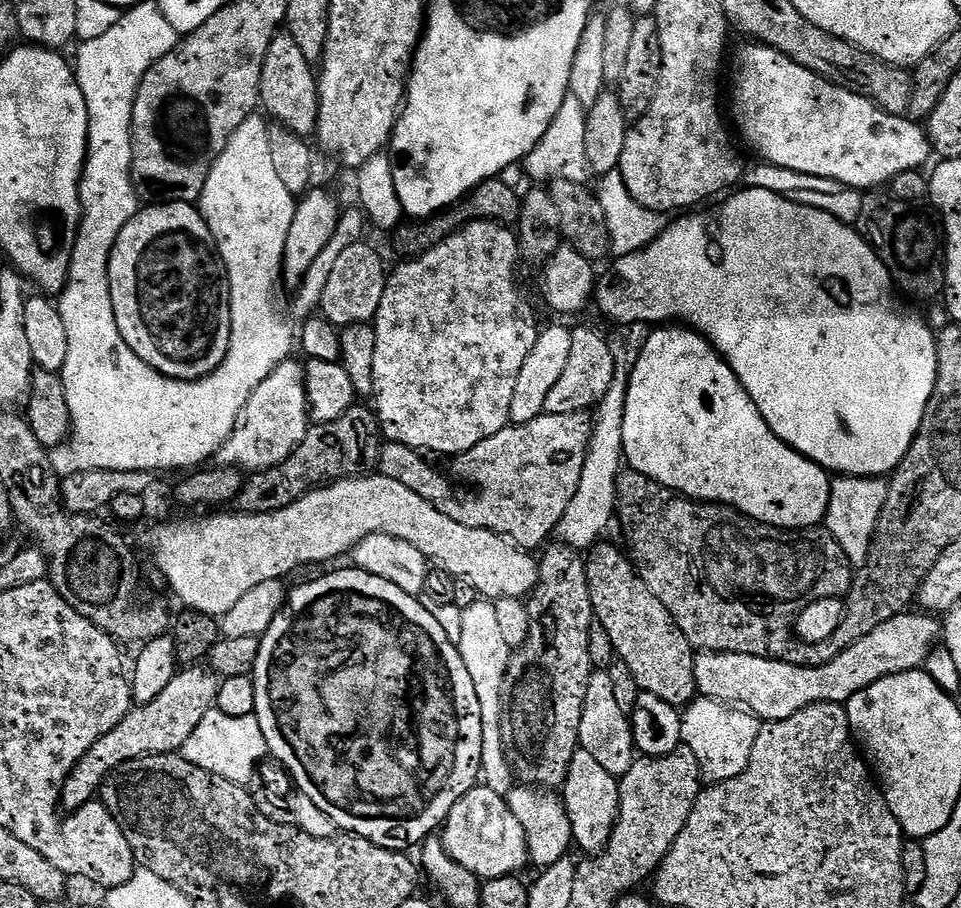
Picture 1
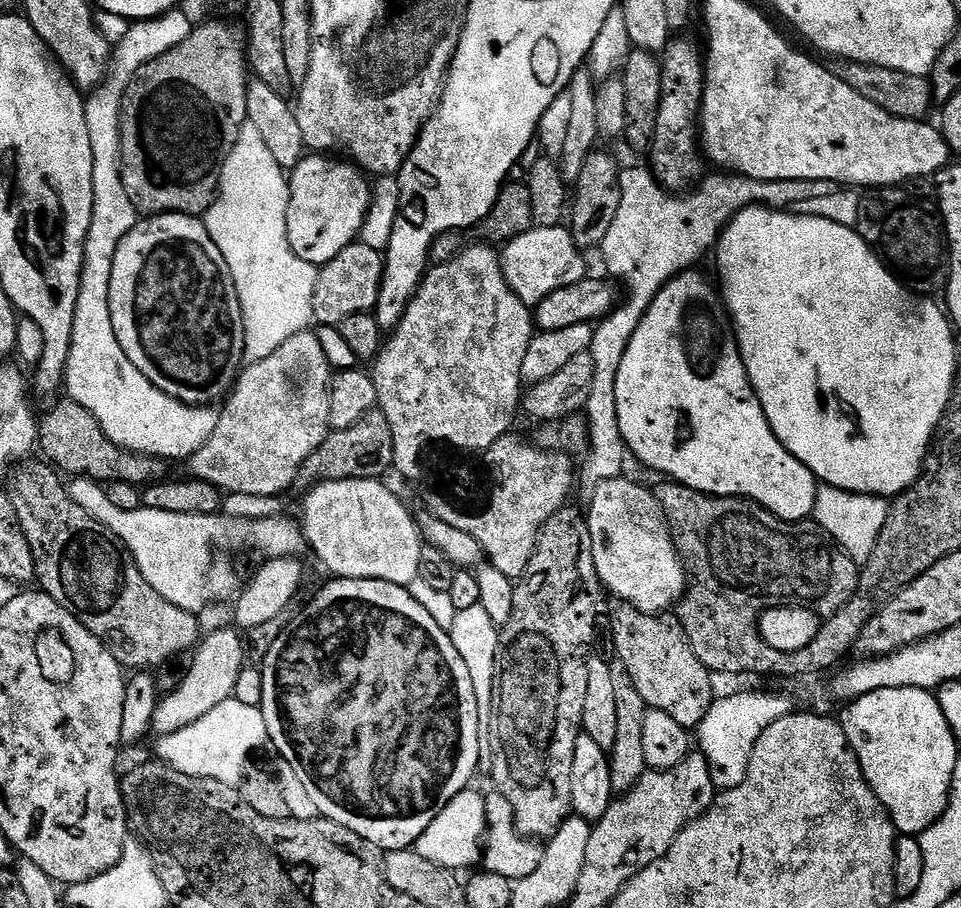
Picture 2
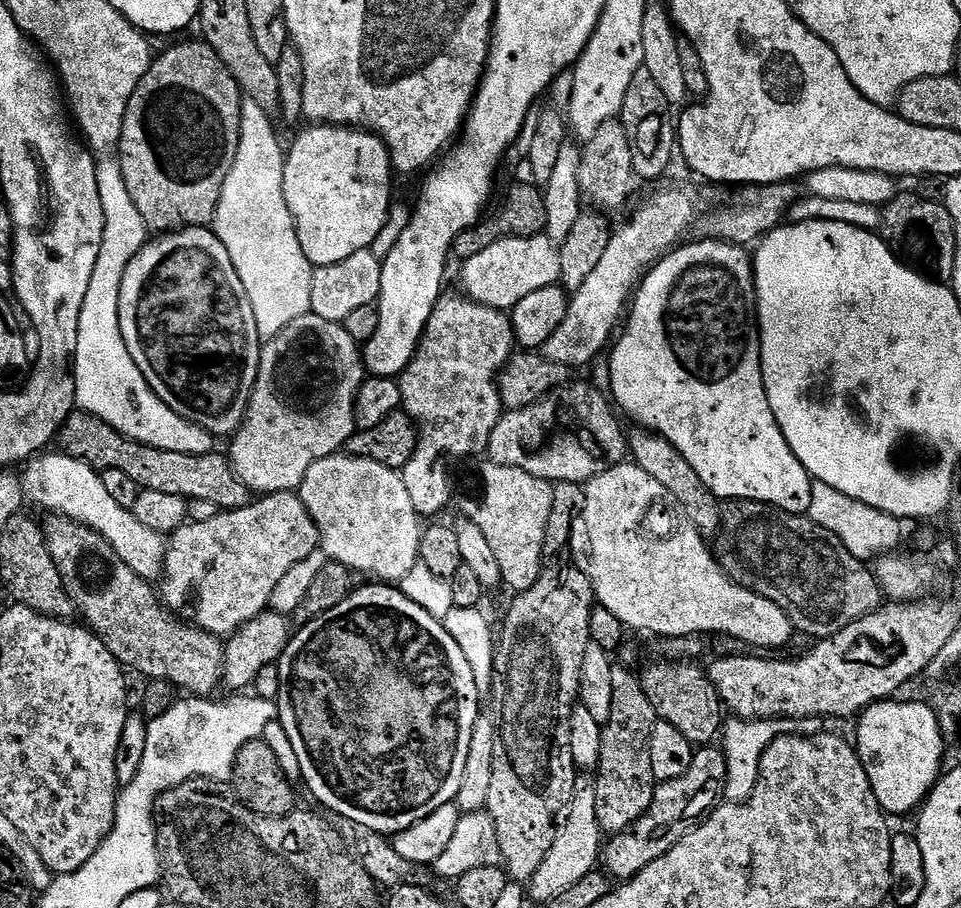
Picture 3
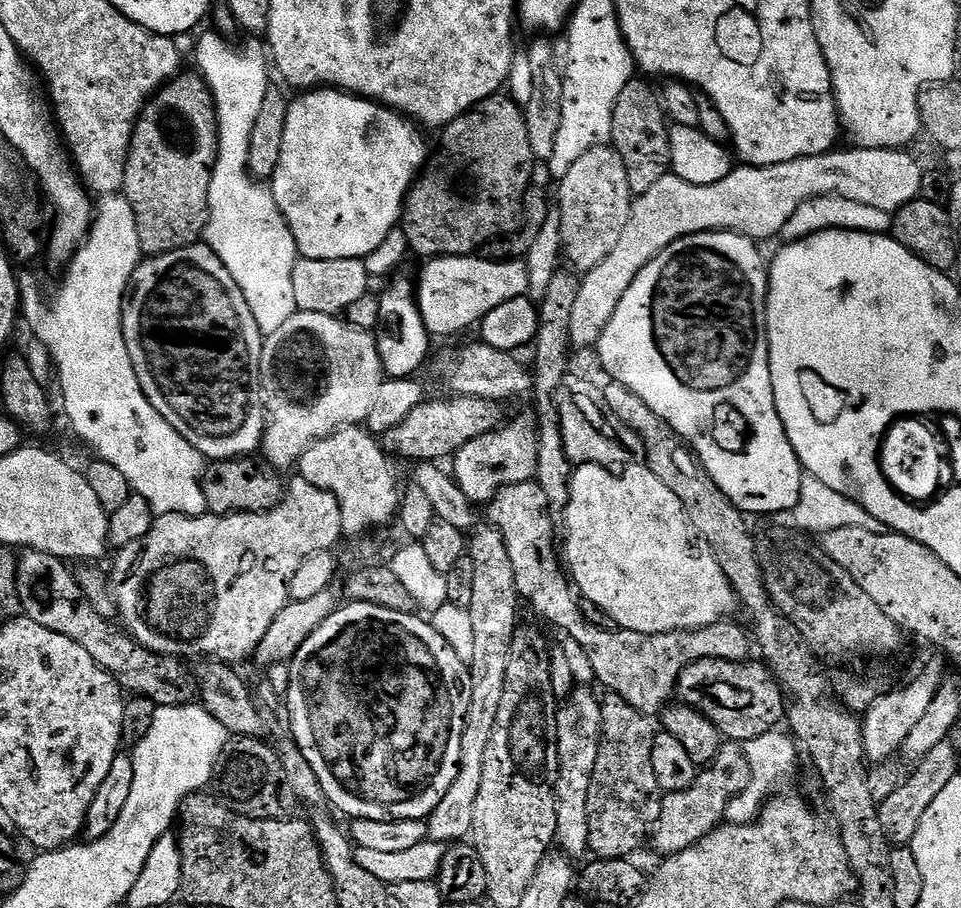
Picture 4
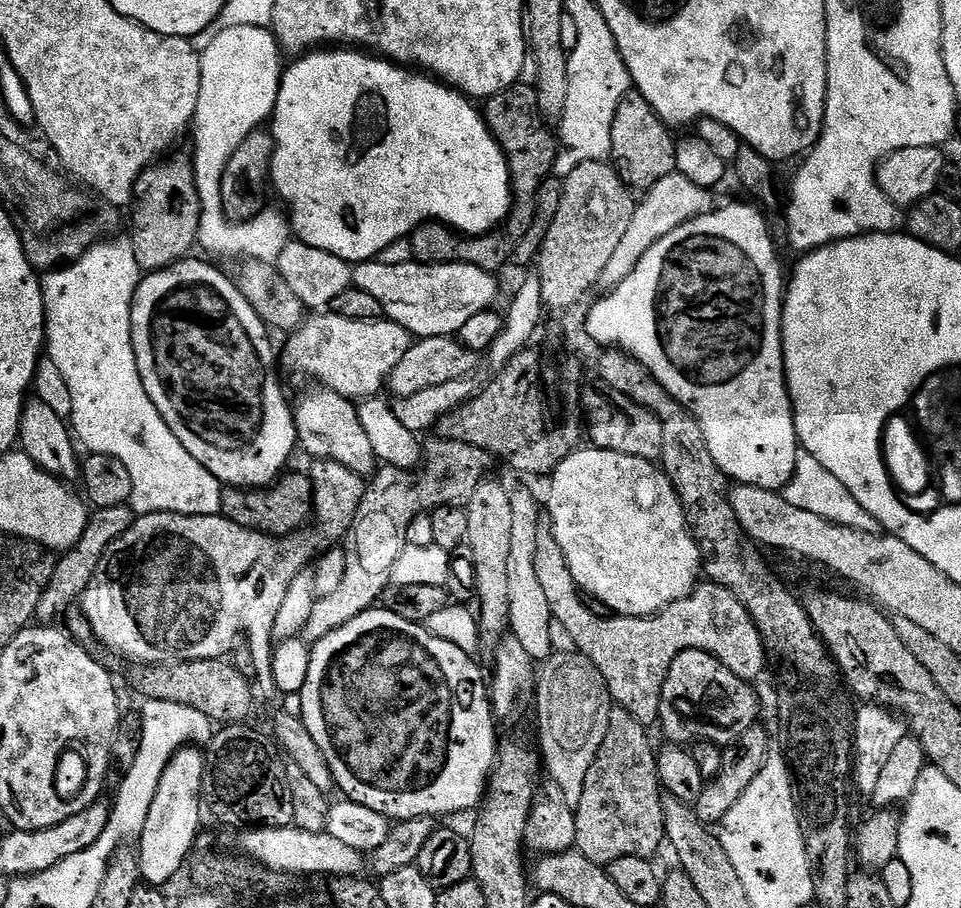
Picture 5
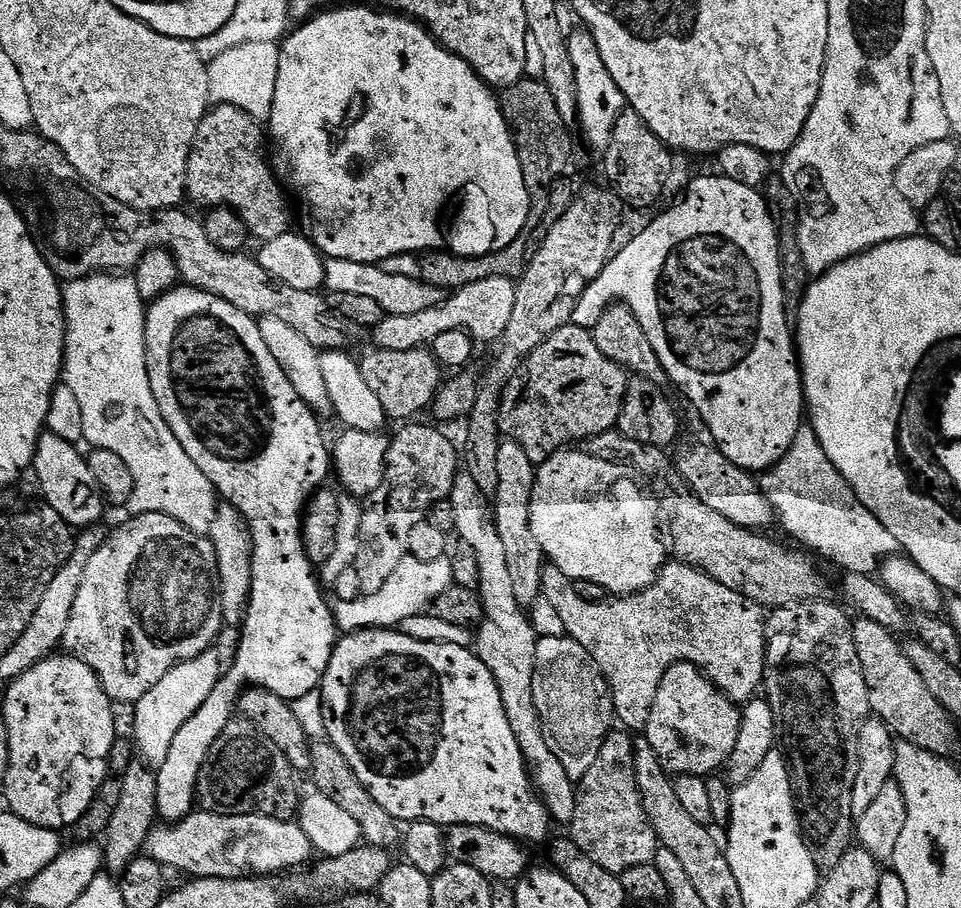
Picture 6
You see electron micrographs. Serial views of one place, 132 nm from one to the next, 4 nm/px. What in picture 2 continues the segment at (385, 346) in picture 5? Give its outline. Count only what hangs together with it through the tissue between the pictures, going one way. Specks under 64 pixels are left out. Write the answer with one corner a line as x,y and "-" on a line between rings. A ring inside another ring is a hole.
312,330
299,332
294,334
294,338
290,338
290,342
282,342
282,346
278,346
278,350
274,350
274,354
270,354
270,358
251,361
236,377
236,383
223,405
225,408
219,409
220,417
218,418
218,426
214,426
214,434
210,434
210,438
206,438
202,450
198,450
194,455
188,457
186,461
187,475
194,480
210,482
214,487
219,488
221,493
233,492
236,496
276,496
279,492
286,491
288,487
291,489
295,485
296,476
299,474
301,466
306,462
306,458
310,458
310,454
314,450
318,450
318,446
322,446
322,442
328,437
330,431
328,427
330,422
330,390
332,389
333,375
334,367
332,368
331,362
328,361
328,352
324,349
323,342
312,333

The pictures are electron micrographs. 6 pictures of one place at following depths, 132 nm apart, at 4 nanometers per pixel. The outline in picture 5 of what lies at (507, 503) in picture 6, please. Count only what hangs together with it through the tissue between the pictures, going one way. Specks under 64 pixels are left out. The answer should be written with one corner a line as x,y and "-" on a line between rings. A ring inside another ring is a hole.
524,488
511,491
511,506
513,509
513,529
510,534
509,559
506,565
509,583
510,618
509,633
517,638
530,654
534,662
549,659
554,651
550,639
550,622
553,620
550,602
547,601
543,587
539,584
535,573
534,555
537,550
537,535
542,527
542,510
538,508
535,496

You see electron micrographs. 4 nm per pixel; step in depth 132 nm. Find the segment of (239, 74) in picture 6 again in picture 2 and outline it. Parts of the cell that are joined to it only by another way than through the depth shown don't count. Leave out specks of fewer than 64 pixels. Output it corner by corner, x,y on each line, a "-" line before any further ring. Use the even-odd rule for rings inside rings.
250,122
243,124
238,142
234,142
234,150
230,150
230,154
224,159
220,187
216,193
216,201
206,213
206,223
210,238
214,238
214,246
218,246
218,250
222,250
222,258
226,258
226,266
238,290
244,323
244,358
248,362
270,358
270,354
274,354
274,350
278,350
282,342
290,342
294,334
305,331
313,323
312,307
318,268
315,264
302,262
302,258
294,254
288,241
288,182
285,169
274,162
266,141
262,134
258,134
258,126

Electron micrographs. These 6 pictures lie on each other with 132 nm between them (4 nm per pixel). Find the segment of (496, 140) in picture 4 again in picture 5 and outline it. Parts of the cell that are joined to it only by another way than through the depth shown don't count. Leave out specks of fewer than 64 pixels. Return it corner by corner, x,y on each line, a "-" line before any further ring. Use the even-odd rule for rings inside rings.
519,82
510,85
505,92
499,92
489,96
482,104
482,115
488,124
488,129
492,131
492,136
500,144
504,151
504,157
508,163
508,173
512,179
512,209
508,212
508,217
495,232
489,232
487,236
473,236
471,238
458,238
457,233
452,229
444,227
439,222
429,222
422,227
414,229
411,234
412,260
418,264
465,264
466,266
478,266
478,270
499,273
499,268
509,267
514,250
522,238
531,230
532,223
536,217
536,195
543,186
545,180
553,175
552,167
556,161
556,149
558,147
558,136
550,129
549,121
545,120
540,113
538,106
538,94
535,87
530,84

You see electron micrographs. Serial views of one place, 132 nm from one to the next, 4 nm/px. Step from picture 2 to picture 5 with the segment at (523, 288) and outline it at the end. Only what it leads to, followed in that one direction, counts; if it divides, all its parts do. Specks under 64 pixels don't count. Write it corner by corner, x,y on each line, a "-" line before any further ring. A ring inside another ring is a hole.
379,259
366,260
357,263
352,270
352,287
364,291
365,294
371,294
372,297
382,306
385,317
394,321
398,326
402,326
406,331
411,332
413,337
423,338
426,336
450,336
455,337
462,330
462,326
466,326
466,322
470,322
470,318
474,318
474,314
482,314
489,311
493,307
492,304
496,300
496,279
493,273
486,270
478,270
478,266
466,266
465,264
418,264
409,262
399,264
398,266
386,266
380,263

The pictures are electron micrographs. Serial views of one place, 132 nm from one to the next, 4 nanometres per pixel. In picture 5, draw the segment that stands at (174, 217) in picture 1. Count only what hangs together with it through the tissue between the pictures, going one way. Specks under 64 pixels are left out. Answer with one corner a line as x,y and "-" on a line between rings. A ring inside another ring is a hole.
185,258
172,264
169,268
163,268
157,272
147,273
141,279
134,294
132,303
132,345
134,346
134,358
138,362
138,374
142,378
142,386
146,386
146,394
150,394
150,402
158,406
158,414
174,430
174,438
190,450
214,478
218,478
221,485
234,488
266,488
270,484
275,484
280,479
282,473
289,467
288,459
292,456
292,451
297,451
298,441
296,439
296,417
293,405
288,405
288,400
284,397
284,392
280,389
280,380
276,377
276,360
272,357
272,340
268,325
258,318
254,306
243,294
240,293
239,283
232,280
224,272
219,272
212,264
207,264
204,260
192,260

